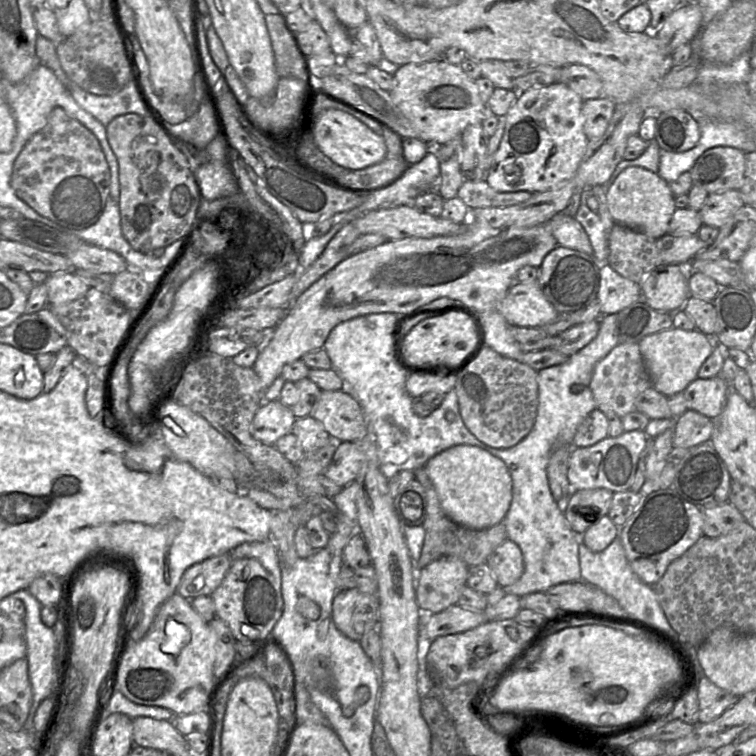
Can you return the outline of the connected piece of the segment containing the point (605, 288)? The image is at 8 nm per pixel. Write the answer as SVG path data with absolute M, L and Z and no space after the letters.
M601 263L599 273L597 299L602 315L618 314L624 308L641 300L640 283L621 276L608 263Z

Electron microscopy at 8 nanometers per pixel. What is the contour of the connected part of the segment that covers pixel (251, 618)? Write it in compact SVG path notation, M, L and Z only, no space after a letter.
M272 539L245 542L230 552L231 566L221 584L210 595L216 617L225 621L237 641L245 644L266 643L281 618L282 573L276 546Z

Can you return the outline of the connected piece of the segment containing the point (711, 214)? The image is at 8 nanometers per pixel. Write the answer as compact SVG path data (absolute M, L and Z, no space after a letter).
M726 190L709 194L698 212L703 225L719 229L744 205L739 190Z

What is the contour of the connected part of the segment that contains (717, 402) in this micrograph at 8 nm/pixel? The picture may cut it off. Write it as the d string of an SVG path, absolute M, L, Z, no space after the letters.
M720 374L712 378L693 380L683 391L687 401L687 410L695 410L711 419L723 410L731 383Z

